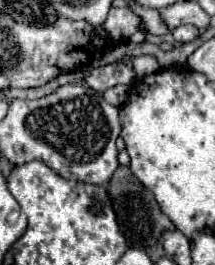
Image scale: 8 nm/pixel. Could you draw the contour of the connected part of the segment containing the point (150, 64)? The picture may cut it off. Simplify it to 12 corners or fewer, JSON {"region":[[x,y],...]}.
{"region":[[137,56],[133,68],[139,78],[159,68],[155,56]]}

